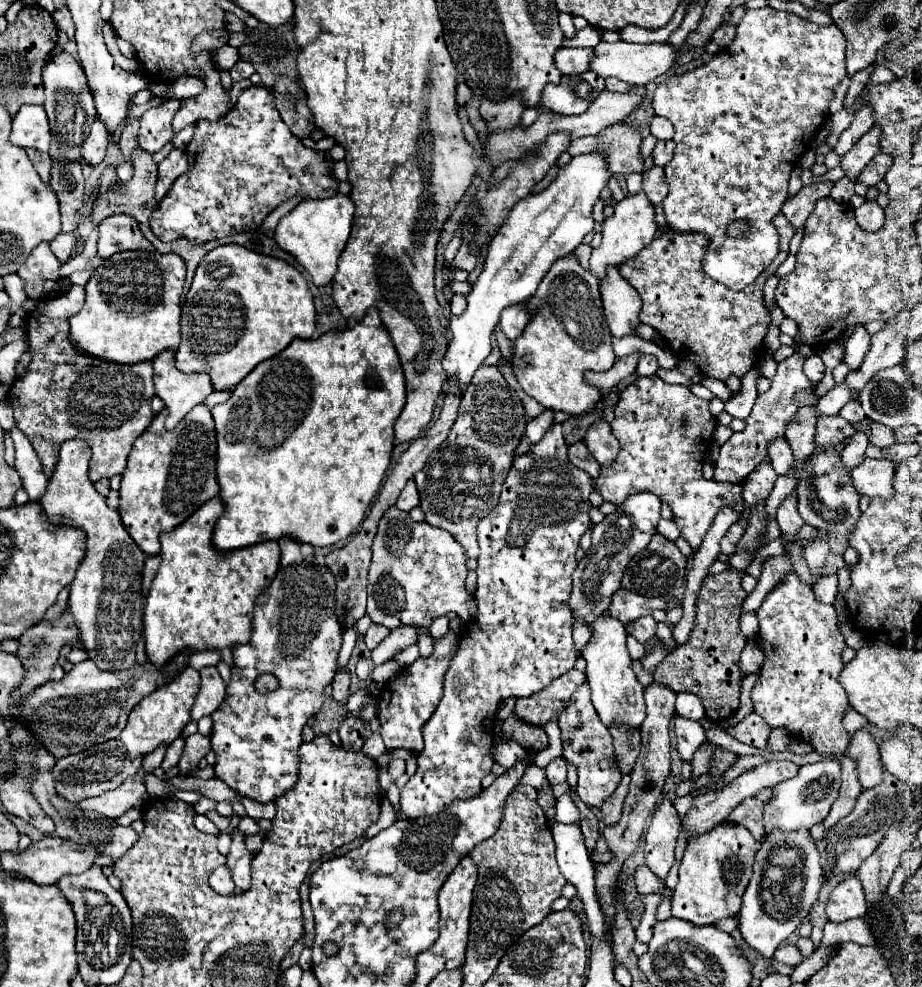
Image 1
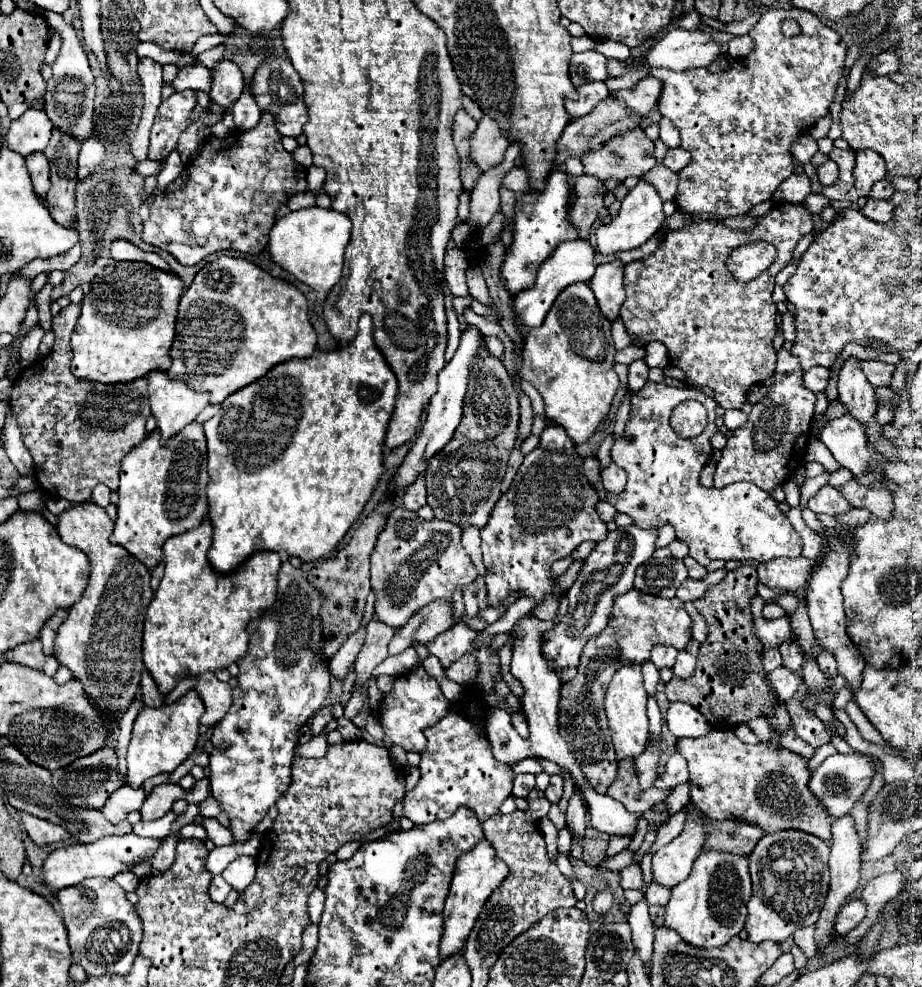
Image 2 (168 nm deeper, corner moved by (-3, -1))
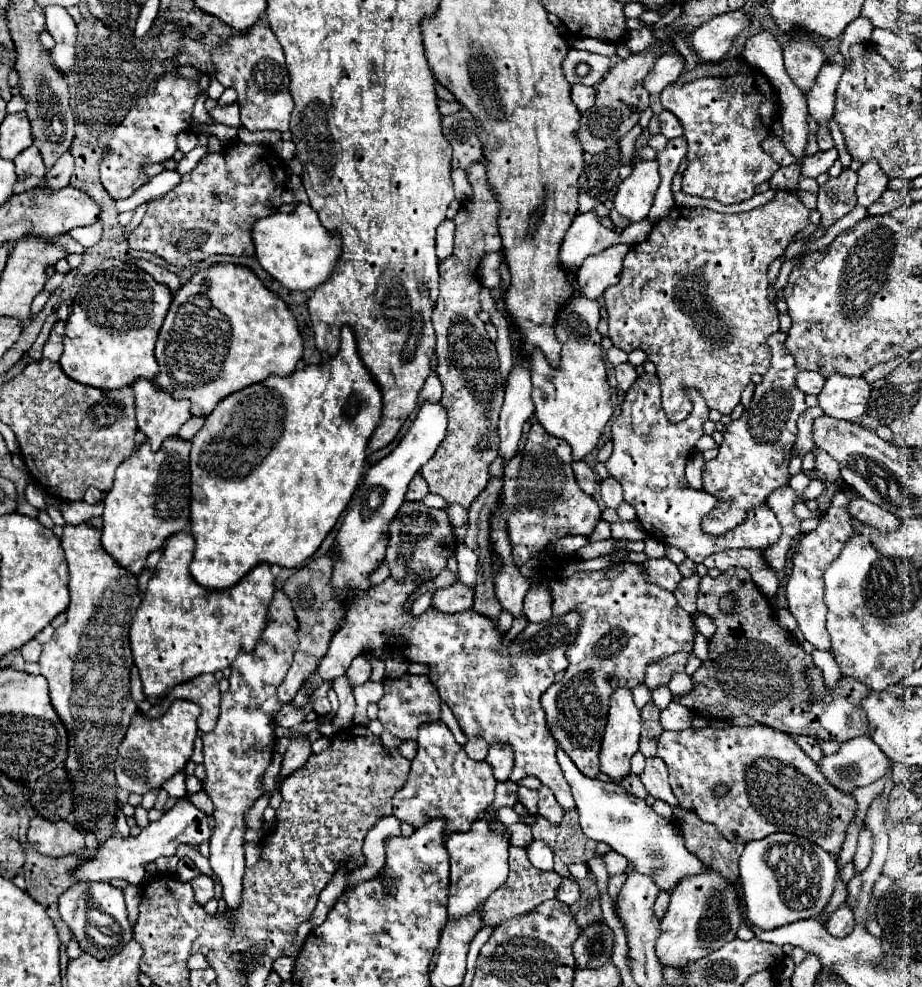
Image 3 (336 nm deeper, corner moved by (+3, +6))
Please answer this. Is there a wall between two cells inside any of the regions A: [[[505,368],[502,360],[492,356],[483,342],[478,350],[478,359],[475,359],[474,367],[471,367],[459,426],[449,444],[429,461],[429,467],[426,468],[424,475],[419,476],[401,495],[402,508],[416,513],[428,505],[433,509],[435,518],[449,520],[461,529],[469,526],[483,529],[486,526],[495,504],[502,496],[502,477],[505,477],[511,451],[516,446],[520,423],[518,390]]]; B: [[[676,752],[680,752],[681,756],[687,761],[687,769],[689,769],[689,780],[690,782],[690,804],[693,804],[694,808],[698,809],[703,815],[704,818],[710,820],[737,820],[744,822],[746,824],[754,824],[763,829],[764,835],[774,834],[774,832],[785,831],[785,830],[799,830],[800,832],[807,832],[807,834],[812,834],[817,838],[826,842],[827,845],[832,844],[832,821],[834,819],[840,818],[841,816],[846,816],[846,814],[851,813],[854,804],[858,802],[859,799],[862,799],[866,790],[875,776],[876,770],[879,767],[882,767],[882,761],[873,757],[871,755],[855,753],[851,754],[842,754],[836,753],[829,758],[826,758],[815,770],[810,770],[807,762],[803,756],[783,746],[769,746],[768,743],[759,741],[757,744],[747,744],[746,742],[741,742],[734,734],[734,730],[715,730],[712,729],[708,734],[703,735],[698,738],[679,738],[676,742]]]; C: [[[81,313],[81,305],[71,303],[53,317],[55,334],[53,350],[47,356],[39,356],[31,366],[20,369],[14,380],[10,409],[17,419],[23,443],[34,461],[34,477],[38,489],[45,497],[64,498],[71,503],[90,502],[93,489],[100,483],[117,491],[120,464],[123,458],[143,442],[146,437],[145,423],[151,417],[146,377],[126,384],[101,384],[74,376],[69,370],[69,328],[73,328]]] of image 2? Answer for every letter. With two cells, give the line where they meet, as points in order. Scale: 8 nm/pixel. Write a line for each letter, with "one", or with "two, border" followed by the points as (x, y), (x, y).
A: two, border (424, 475), (426, 501), (428, 504)
B: two, border (812, 771), (807, 781), (808, 789), (834, 818)
C: one

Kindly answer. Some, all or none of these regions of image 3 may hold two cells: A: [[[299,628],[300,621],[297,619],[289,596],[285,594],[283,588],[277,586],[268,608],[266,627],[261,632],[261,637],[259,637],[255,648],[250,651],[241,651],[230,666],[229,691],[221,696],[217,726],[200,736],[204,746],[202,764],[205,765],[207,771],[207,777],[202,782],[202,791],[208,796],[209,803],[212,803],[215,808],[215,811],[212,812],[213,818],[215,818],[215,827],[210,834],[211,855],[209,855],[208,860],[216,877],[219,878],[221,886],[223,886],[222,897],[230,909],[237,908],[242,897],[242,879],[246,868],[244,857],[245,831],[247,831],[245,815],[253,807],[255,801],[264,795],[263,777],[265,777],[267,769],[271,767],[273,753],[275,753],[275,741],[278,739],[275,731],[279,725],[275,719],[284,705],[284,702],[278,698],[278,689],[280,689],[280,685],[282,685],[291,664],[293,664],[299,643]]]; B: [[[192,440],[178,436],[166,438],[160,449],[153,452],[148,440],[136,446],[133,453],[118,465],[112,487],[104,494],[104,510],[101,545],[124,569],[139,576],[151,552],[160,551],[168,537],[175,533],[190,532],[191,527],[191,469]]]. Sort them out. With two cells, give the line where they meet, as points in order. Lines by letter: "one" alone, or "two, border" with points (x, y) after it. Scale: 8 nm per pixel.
A: one
B: one

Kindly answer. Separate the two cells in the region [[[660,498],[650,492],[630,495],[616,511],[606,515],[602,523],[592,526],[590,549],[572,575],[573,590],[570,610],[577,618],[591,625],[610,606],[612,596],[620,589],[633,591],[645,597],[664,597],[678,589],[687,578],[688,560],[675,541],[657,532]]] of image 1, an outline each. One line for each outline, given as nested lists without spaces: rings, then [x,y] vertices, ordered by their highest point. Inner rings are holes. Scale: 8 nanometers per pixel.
[[[650,492],[632,494],[616,507],[616,511],[606,515],[602,523],[592,526],[592,547],[577,563],[572,575],[573,590],[569,607],[575,617],[591,625],[609,609],[612,596],[621,589],[620,580],[628,563],[648,546],[652,536],[657,533],[662,503],[657,495]]]
[[[657,532],[652,536],[648,546],[643,551],[639,551],[639,554],[628,563],[623,579],[620,580],[621,589],[633,591],[633,593],[645,597],[662,597],[664,595],[667,599],[674,589],[678,589],[685,582],[688,567],[687,557],[681,553],[675,541]]]

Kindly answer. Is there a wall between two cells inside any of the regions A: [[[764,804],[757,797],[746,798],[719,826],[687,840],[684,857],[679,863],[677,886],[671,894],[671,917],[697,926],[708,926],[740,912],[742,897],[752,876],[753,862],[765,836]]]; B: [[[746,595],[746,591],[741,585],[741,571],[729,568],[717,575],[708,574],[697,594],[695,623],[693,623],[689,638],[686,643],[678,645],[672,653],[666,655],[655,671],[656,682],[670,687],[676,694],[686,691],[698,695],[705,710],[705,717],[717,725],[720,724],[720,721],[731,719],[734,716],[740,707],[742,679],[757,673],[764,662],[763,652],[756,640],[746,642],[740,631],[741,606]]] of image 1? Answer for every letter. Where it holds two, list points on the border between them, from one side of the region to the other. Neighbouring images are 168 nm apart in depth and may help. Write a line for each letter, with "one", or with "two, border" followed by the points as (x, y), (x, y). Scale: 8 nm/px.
A: two, border (726, 820), (738, 822), (756, 838), (761, 840)
B: two, border (747, 642), (743, 646), (738, 659), (739, 672), (743, 677)

